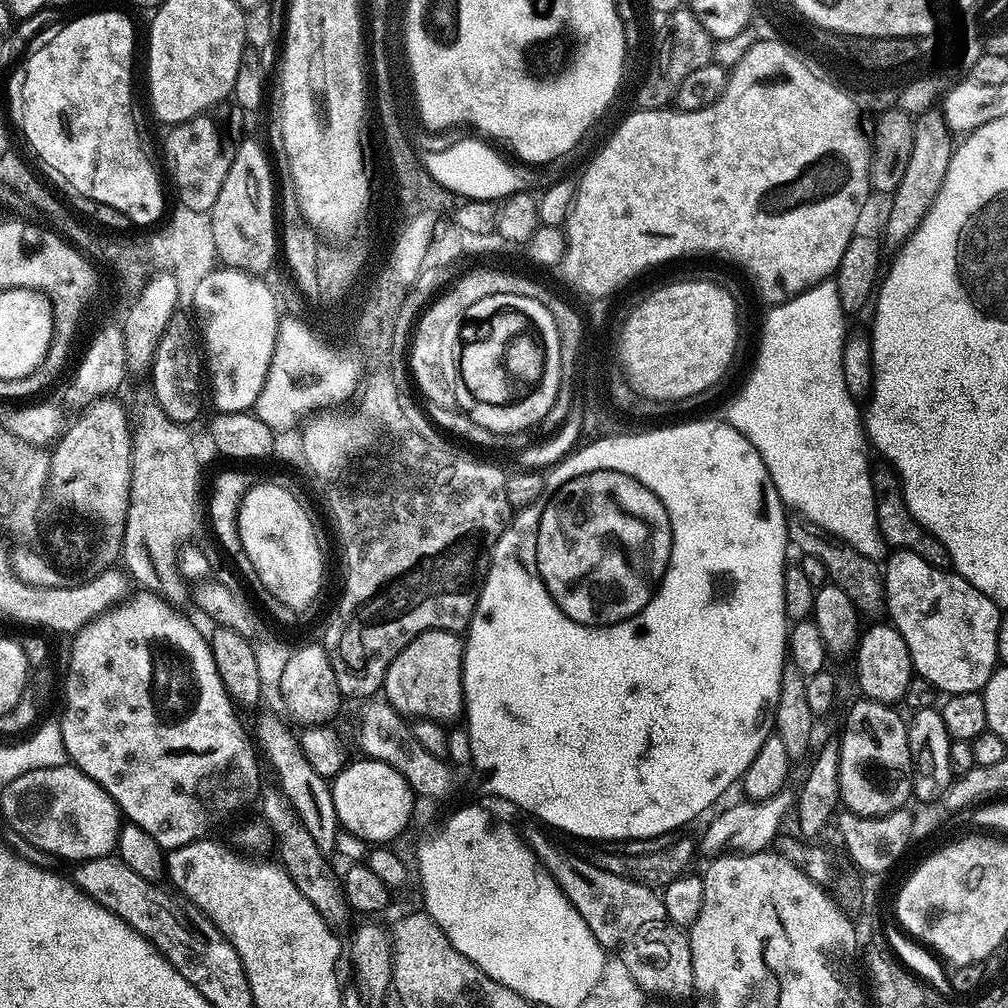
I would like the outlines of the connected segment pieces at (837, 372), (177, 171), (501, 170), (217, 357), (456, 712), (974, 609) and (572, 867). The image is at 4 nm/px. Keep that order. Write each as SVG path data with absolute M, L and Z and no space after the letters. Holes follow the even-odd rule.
M835 279L823 280L794 299L769 307L767 311L768 317L760 332L756 365L748 381L741 386L740 393L729 402L726 423L734 426L734 430L741 432L750 446L758 450L785 509L792 511L793 508L798 515L805 516L800 518L809 525L841 544L849 544L858 550L858 554L866 554L866 558L877 562L883 561L886 545L878 530L872 468L868 464L868 440L864 437L857 397L850 394L846 374L842 374L846 313L838 298Z
M212 114L195 116L181 124L167 129L168 137L164 140L164 160L168 163L168 172L176 183L176 192L180 195L179 203L190 210L211 213L218 194L222 191L222 182L230 174L234 162L237 141L232 140L228 128L219 124Z
M457 139L451 146L442 151L422 152L422 166L429 172L435 182L446 191L461 199L501 201L512 196L516 191L523 191L526 184L517 170L508 164L483 139ZM481 140L481 141L480 141Z
M220 266L220 267L217 267L215 270L208 272L206 274L206 276L204 278L202 278L201 280L195 281L195 284L194 284L194 288L196 288L196 289L194 289L192 292L192 304L194 307L196 307L197 313L195 312L195 315L198 317L198 320L199 320L198 315L200 315L200 320L202 323L204 323L204 332L203 332L203 328L202 328L202 352L203 352L203 355L206 357L206 376L207 376L207 379L208 379L208 376L210 379L212 379L212 400L214 403L216 403L215 411L217 413L249 411L249 409L251 409L253 407L253 405L255 405L256 398L257 398L258 394L260 393L260 390L261 390L261 388L264 385L264 382L266 380L266 374L268 373L268 366L269 366L270 358L272 357L272 354L273 354L274 342L276 341L276 325L278 323L278 315L276 316L276 300L274 297L272 297L271 290L268 289L267 286L264 285L263 282L260 280L263 280L263 279L255 278L253 275L250 275L249 273L246 273L246 272L239 272L239 271L237 271L236 268L229 268L227 266Z
M430 630L418 634L408 645L390 662L386 670L383 699L392 705L394 711L405 718L417 720L434 720L438 724L451 725L451 720L456 720L465 715L464 711L464 640L455 632L446 630Z
M903 550L893 551L887 557L882 575L886 616L892 627L902 634L910 650L913 673L932 685L937 693L948 696L983 690L998 667L998 630L1002 612L991 596L970 586L970 582L962 578L959 572L936 568L926 562L926 558L918 558L918 554Z
M540 832L527 833L526 843L536 856L543 861L549 874L558 882L558 886L566 894L566 898L582 914L582 922L590 926L594 938L605 950L617 948L618 959L623 962L626 970L632 976L637 986L645 993L653 992L656 996L665 996L668 1000L684 1000L688 995L693 995L694 970L692 969L692 955L688 945L688 937L681 929L676 927L675 922L666 914L666 906L663 899L653 889L647 888L633 880L627 880L616 874L610 874L602 870L589 859L575 860L567 856L556 844L551 844Z

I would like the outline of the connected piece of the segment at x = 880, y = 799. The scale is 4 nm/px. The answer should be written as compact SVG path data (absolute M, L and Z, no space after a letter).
M860 698L860 701L848 712L848 717L844 720L844 733L838 736L840 741L840 799L843 807L849 812L856 812L859 816L881 816L890 814L894 810L905 807L912 796L912 759L910 758L910 746L908 745L908 725L905 717L900 717L896 713L897 709L890 704L880 704L876 700Z

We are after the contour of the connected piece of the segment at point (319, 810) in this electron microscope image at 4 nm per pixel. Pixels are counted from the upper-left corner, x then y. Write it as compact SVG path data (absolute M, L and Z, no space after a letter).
M268 712L265 716L260 716L256 720L256 736L254 732L254 744L258 749L259 755L262 757L263 763L272 767L272 772L276 775L279 791L290 802L290 806L298 814L298 818L302 822L302 826L306 826L306 830L310 830L310 838L314 838L314 842L318 842L318 846L325 854L331 853L335 846L335 836L338 831L338 821L336 811L334 810L334 798L329 781L325 777L314 774L314 769L310 767L310 762L306 762L306 754L302 754L302 746L300 745L297 733L291 732L274 713Z

